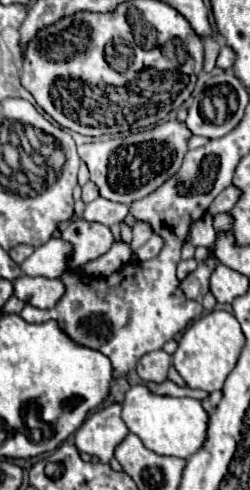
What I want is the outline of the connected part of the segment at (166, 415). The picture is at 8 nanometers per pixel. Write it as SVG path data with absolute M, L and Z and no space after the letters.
M135 385L125 393L121 417L129 431L135 433L147 449L155 451L157 455L181 459L189 459L193 453L203 449L209 429L209 413L203 409L201 401L189 397L159 397L149 393L145 385Z

